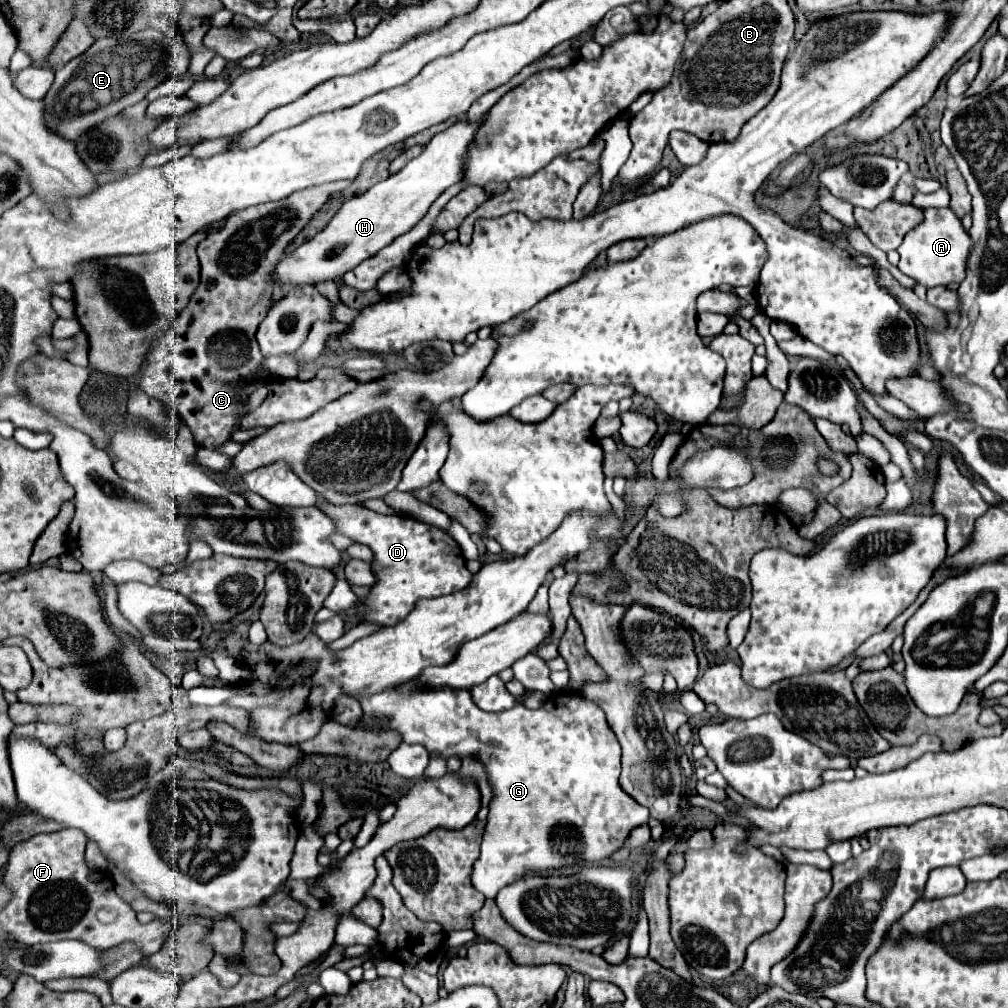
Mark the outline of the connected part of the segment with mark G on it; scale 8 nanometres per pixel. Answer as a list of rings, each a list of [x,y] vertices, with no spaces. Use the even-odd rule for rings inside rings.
[[[416,679],[408,683],[388,687],[382,693],[360,699],[364,717],[386,719],[384,725],[400,731],[402,742],[424,743],[432,757],[452,757],[452,755],[478,755],[490,775],[490,785],[494,789],[494,801],[490,803],[490,815],[484,831],[482,853],[472,867],[472,887],[480,891],[486,899],[494,899],[502,887],[520,879],[520,875],[538,873],[552,867],[562,867],[566,863],[588,859],[602,861],[610,857],[618,847],[626,843],[628,833],[648,821],[648,809],[640,807],[628,793],[618,787],[620,777],[620,743],[614,731],[606,723],[604,711],[592,701],[572,699],[569,693],[557,695],[546,701],[540,709],[528,709],[516,705],[504,713],[486,713],[478,709],[470,697],[468,689],[426,689],[420,691]],[[558,827],[572,829],[572,841],[554,841],[554,831]]]

